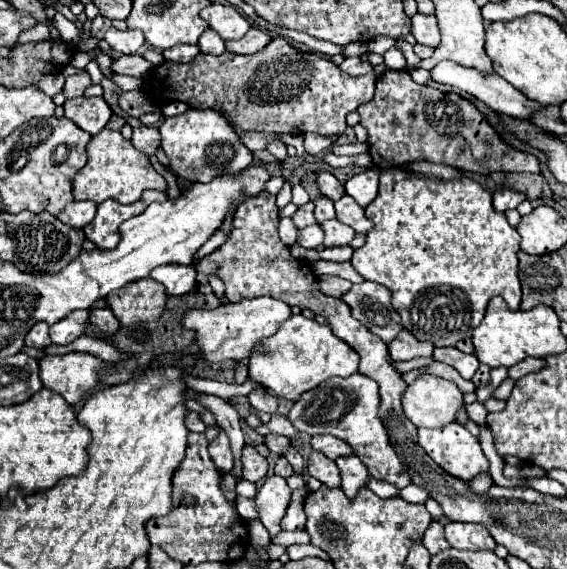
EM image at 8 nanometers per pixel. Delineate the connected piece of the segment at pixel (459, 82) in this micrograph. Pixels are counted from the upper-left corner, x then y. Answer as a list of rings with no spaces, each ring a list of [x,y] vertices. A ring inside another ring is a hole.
[[[450,60],[446,62],[440,62],[434,70],[430,70],[432,74],[432,80],[434,82],[440,82],[440,84],[446,84],[446,86],[452,86],[452,88],[458,88],[458,90],[464,90],[472,96],[476,96],[478,100],[486,102],[486,106],[490,106],[492,110],[498,110],[502,114],[508,114],[512,118],[520,118],[520,120],[528,120],[530,114],[538,112],[542,106],[538,106],[538,102],[530,102],[520,90],[516,90],[514,86],[508,86],[508,82],[504,78],[500,78],[498,74],[492,74],[492,76],[482,76],[478,70],[472,70],[472,68],[462,68]]]

